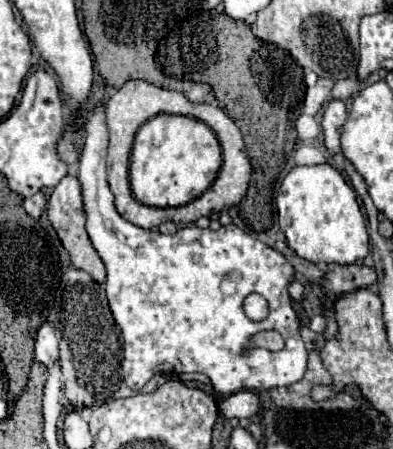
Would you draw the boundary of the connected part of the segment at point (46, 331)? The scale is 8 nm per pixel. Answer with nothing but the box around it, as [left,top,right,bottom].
[35,322,59,366]

